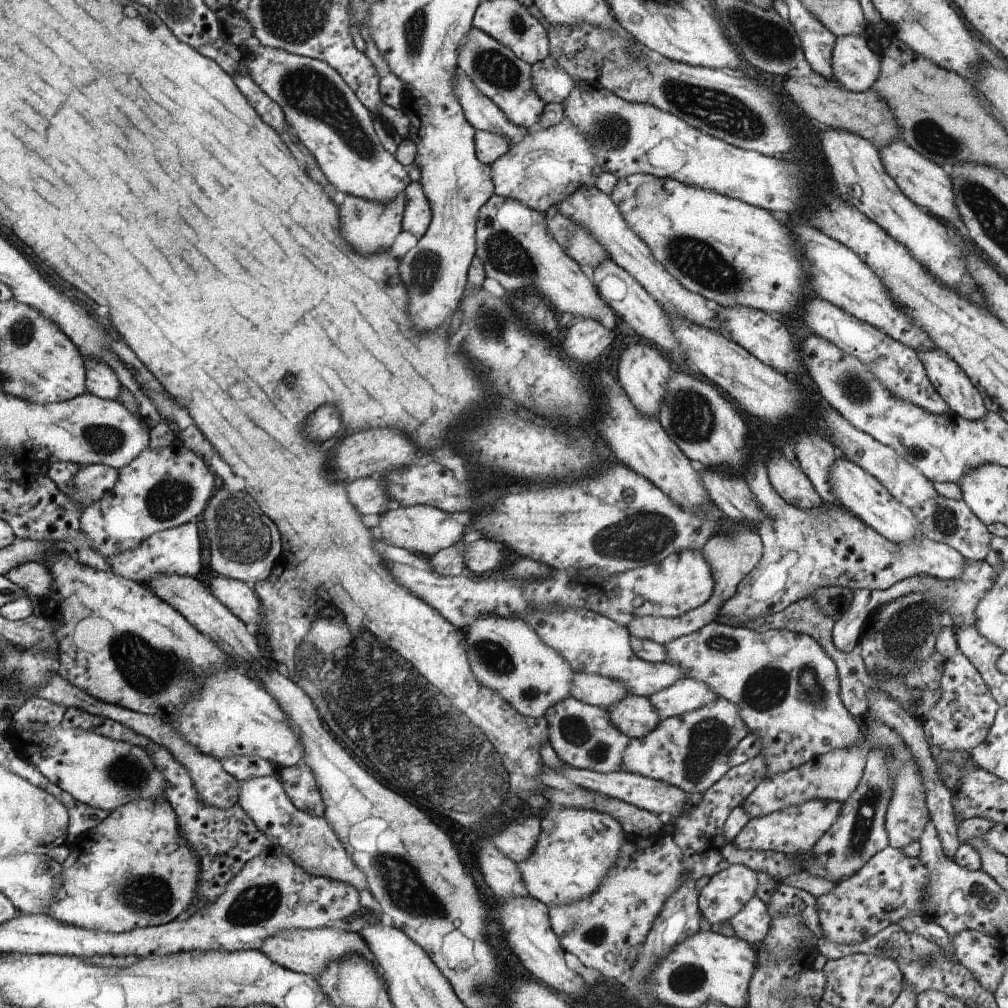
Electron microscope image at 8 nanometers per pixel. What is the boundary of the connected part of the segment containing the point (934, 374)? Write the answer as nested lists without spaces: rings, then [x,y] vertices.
[[[917,350],[926,374],[934,389],[950,411],[966,420],[980,420],[988,416],[988,408],[978,388],[966,376],[964,370],[946,354],[936,350]]]

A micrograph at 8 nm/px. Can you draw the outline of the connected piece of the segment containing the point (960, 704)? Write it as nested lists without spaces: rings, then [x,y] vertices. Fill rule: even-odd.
[[[960,653],[948,659],[941,679],[940,701],[921,721],[925,740],[930,747],[940,750],[970,753],[986,740],[999,708],[982,676],[968,658]]]

